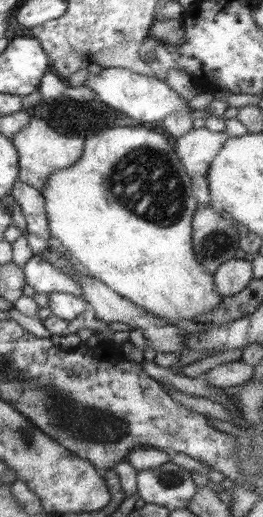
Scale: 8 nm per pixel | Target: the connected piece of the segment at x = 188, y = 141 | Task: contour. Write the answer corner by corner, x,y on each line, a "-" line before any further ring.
207,128
192,129
184,136
173,138
178,158
190,175
192,188
200,205
210,205
208,169
224,143
230,138
226,131
212,132

